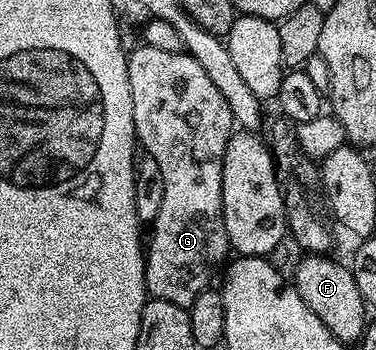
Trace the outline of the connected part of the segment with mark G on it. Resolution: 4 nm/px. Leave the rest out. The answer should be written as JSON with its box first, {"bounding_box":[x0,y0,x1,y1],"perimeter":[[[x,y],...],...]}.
{"bounding_box":[127,45,236,308],"perimeter":[[[139,45],[135,52],[132,50],[128,54],[127,72],[129,73],[129,93],[133,93],[133,125],[135,126],[135,137],[138,146],[146,154],[151,155],[153,161],[157,161],[157,165],[161,169],[161,181],[165,181],[165,197],[161,201],[161,209],[157,209],[157,217],[149,227],[151,244],[148,242],[145,247],[143,268],[145,269],[147,294],[150,298],[160,299],[161,301],[173,301],[173,305],[188,308],[193,305],[193,301],[202,291],[206,291],[212,286],[211,278],[214,277],[215,270],[219,266],[222,268],[225,260],[228,258],[229,244],[227,234],[225,233],[225,221],[223,220],[223,162],[225,161],[225,149],[229,145],[233,128],[236,126],[235,118],[233,113],[229,113],[229,104],[225,102],[225,97],[221,97],[221,92],[217,90],[217,85],[213,85],[213,81],[209,81],[205,69],[201,69],[201,65],[197,65],[197,61],[193,61],[193,57],[189,54],[164,53],[161,49]]]}

